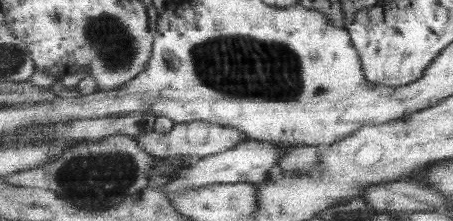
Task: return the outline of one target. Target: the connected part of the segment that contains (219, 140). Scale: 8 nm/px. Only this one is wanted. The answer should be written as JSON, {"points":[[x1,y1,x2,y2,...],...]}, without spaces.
{"points":[[200,120,175,123,167,133,150,131,135,137,140,142,141,148,149,151,150,155,155,158,190,155,199,159,209,155,216,155,228,149,234,149,240,143,248,140,247,133,240,131,238,128]]}

